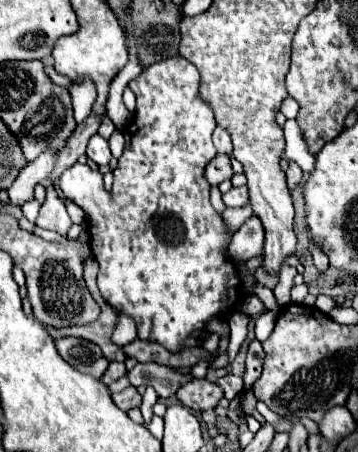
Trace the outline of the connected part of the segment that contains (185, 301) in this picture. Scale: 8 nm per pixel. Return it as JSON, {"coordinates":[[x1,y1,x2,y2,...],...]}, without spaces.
{"coordinates":[[183,56,161,60,161,62,145,68,135,80,129,82,129,88,137,96,137,108,135,108,135,118,131,122,133,126,129,128,129,134,127,134,125,150,123,150,123,154,119,158,119,164,117,164,117,168,113,172,115,174,115,182,113,182,111,192,107,192,103,188,103,176,99,176,99,172,91,170,87,164,73,164,69,170,65,170,61,180,59,180,59,188,63,192,63,198,71,200,79,208,83,208,85,214,87,214,87,224,89,224,89,234,91,234,91,250,93,250,93,258,99,262,97,284,99,284,99,290,101,290,101,296,105,298,105,302,111,304,115,310,131,316,137,322,137,330,139,330,139,338,141,340,157,342,163,348,167,348,169,352,179,352,183,340,193,330,205,328,205,322,211,316,219,316,221,312,227,312,229,308,235,308,237,302,239,302,239,284,241,284,241,280,239,280,235,264,225,256,225,250,229,246,229,236,225,232,225,222,213,210,213,206,209,202,209,190,207,190,207,178,205,178,207,164,217,156,217,150,215,150,215,146,211,142,211,134,213,134,217,124,215,124,215,118,213,118,213,110,199,98,199,72]]}

